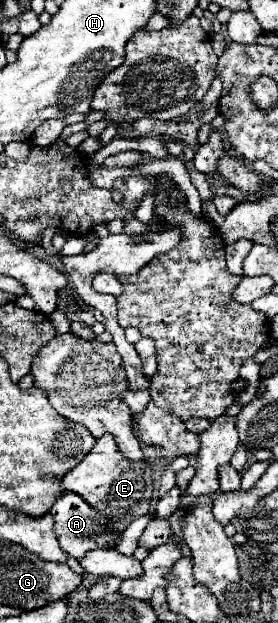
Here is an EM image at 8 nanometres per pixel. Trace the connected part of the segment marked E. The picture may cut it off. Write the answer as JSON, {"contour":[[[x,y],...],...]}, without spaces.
{"contour":[[[104,434],[100,440],[96,440],[94,448],[84,456],[84,460],[66,472],[62,484],[66,492],[80,494],[88,504],[94,504],[94,508],[104,510],[110,520],[114,522],[126,522],[130,524],[138,516],[146,514],[150,510],[152,490],[154,490],[154,464],[148,460],[124,460],[124,454],[116,448],[116,442],[110,434]]]}

